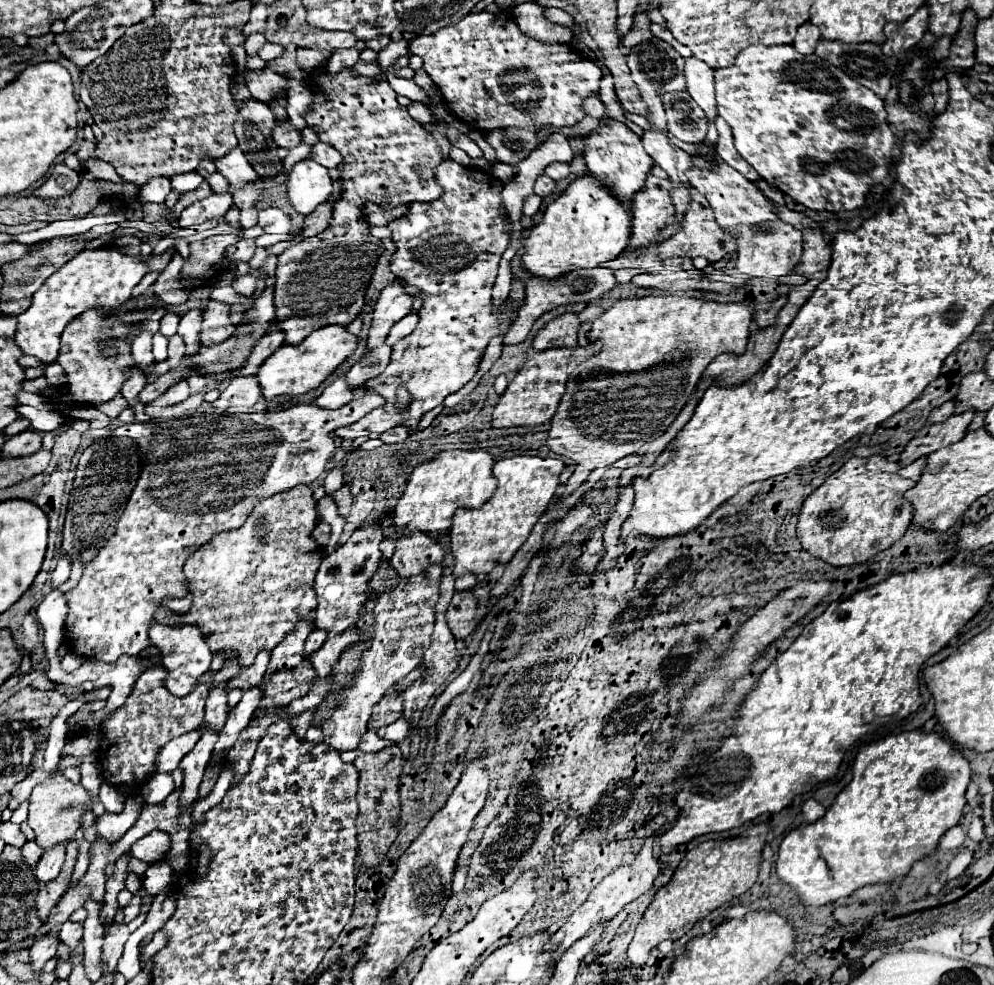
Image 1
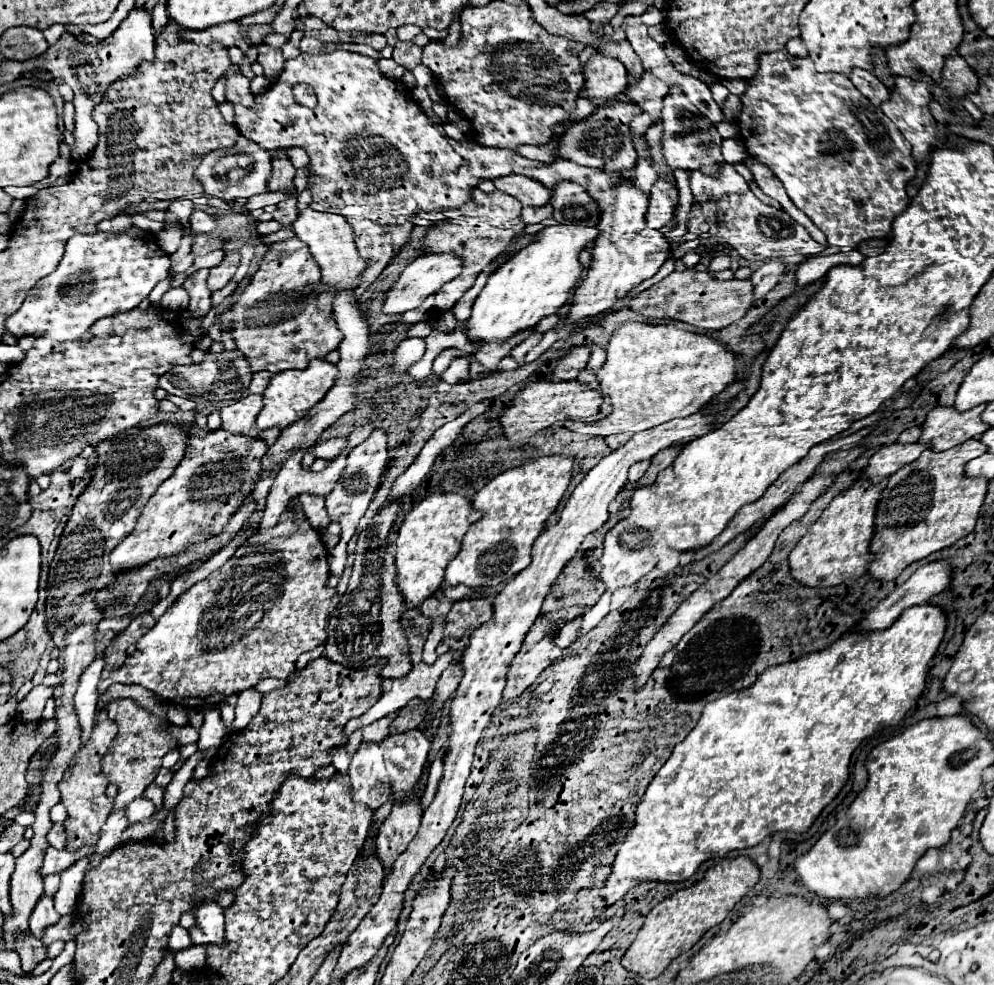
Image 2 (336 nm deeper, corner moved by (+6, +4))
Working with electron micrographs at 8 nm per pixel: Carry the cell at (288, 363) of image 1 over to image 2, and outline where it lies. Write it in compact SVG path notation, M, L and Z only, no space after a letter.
M313 359L307 369L291 369L283 373L275 373L263 393L263 409L257 415L257 427L269 429L269 427L287 427L295 423L295 419L303 417L307 409L311 409L315 403L319 403L327 391L335 385L335 377L339 375L339 369L335 363L329 363L325 359Z

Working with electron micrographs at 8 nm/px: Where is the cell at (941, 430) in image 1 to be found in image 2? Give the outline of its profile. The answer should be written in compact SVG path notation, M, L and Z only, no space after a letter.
M893 443L893 445L881 447L869 459L865 475L869 479L887 477L889 473L899 471L903 465L915 461L927 447L929 447L929 443Z

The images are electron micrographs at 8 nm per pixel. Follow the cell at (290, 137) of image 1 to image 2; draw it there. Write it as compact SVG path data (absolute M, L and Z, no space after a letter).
M241 135L235 145L211 151L207 157L203 157L199 169L195 169L195 177L203 181L207 197L219 197L227 203L231 199L247 199L267 191L267 179L271 177L271 153L259 143Z

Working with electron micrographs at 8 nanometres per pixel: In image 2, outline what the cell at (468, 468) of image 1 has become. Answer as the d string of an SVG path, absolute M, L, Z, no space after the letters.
M429 493L417 501L403 517L397 531L397 587L401 589L409 607L417 607L423 599L431 597L443 581L443 571L451 557L459 551L461 539L467 533L469 525L481 517L467 497L461 493Z

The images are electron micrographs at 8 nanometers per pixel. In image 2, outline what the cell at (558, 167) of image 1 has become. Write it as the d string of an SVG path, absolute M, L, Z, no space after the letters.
M523 175L495 177L493 185L499 191L519 199L523 205L531 205L531 207L543 207L551 197L551 191L543 183L539 183L531 177L523 177Z

